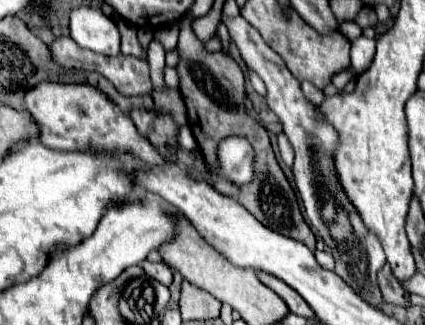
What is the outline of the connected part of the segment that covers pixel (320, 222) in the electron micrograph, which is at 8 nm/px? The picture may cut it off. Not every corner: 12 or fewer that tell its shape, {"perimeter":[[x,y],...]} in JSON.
{"perimeter":[[222,17],[296,151],[292,171],[334,271],[382,309],[386,263],[332,163],[318,119],[282,57],[246,19]]}

